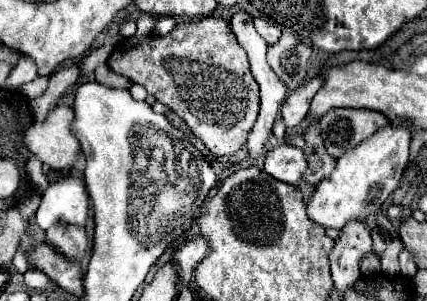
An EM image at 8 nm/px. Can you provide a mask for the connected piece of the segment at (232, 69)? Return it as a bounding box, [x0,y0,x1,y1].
[107,17,259,157]

